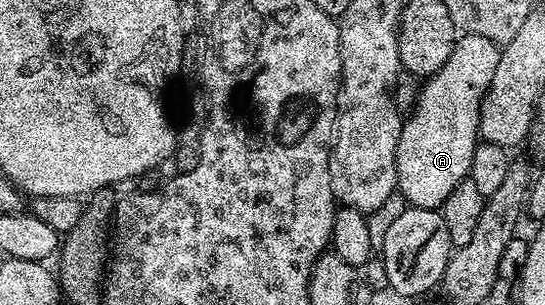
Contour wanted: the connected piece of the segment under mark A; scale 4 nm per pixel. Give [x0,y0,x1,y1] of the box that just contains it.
[396,34,502,210]

